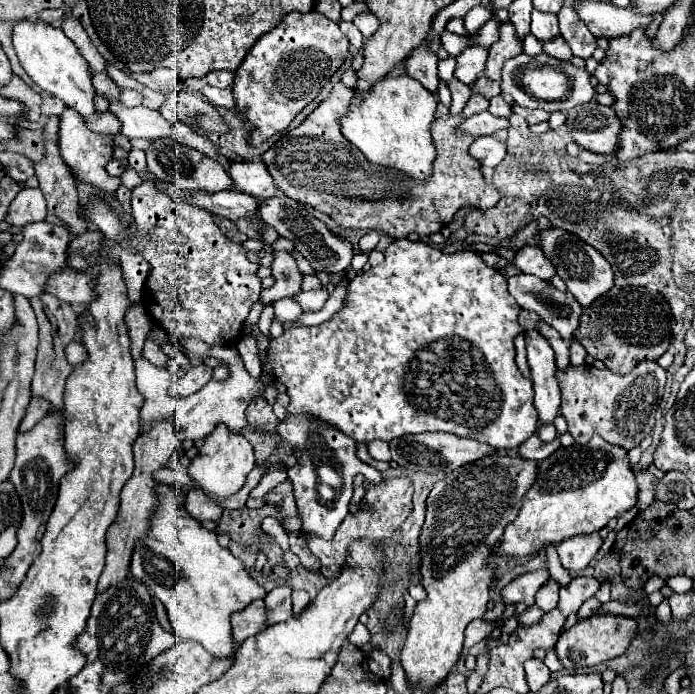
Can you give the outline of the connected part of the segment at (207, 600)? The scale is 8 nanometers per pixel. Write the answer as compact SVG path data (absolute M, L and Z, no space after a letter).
M159 483L159 509L151 513L147 537L135 545L131 575L143 581L167 607L175 637L201 643L211 655L225 657L233 651L229 617L253 599L263 599L265 589L249 577L241 561L217 545L217 535L207 531L185 511L185 495L175 485Z

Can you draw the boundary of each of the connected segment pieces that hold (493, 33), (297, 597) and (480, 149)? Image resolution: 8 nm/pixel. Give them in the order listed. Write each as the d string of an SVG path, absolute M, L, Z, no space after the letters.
M487 21L487 23L477 31L477 35L471 37L471 45L483 45L485 49L489 49L489 47L497 41L497 37L499 37L497 27L499 27L499 23Z
M293 591L293 615L299 615L309 605L309 595L305 591Z
M477 137L469 151L483 167L497 167L506 155L506 145L493 137Z

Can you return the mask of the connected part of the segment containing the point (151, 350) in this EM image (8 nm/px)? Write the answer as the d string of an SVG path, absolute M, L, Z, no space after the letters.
M145 341L145 349L143 349L143 357L149 361L149 363L153 363L153 365L157 365L157 367L163 367L163 369L167 369L167 355L161 351L161 347L157 347L153 341Z

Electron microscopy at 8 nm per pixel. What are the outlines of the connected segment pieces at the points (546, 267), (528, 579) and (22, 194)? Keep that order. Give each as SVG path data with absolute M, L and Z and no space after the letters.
M525 245L517 251L515 267L519 267L523 273L535 273L537 277L549 281L553 275L557 275L553 263L545 257L545 253L537 245Z
M537 569L537 571L529 571L519 575L517 579L513 579L503 591L501 597L507 603L521 603L525 601L525 605L533 605L535 603L535 593L539 591L539 587L543 587L549 581L549 571L547 569Z
M21 189L15 201L9 207L9 213L5 217L5 223L15 227L25 227L33 221L43 221L47 215L45 211L45 197L39 189Z

